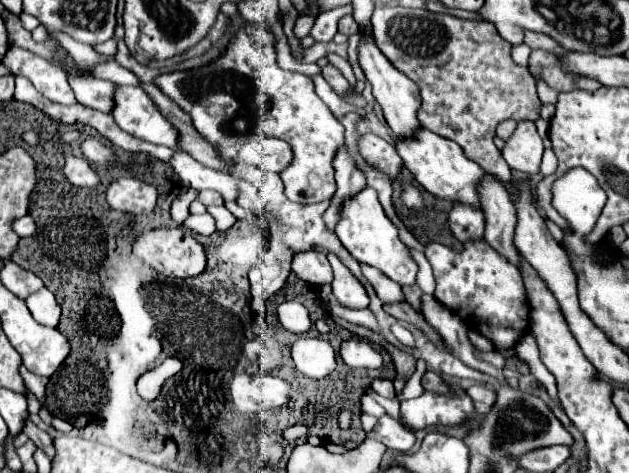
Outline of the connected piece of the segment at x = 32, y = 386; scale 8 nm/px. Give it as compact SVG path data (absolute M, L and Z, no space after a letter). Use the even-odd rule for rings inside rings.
M20 365L20 375L22 375L26 387L40 399L40 403L44 403L44 389L46 389L48 379L44 379L44 377L36 377L34 373L28 373L28 371L24 369L24 365Z

